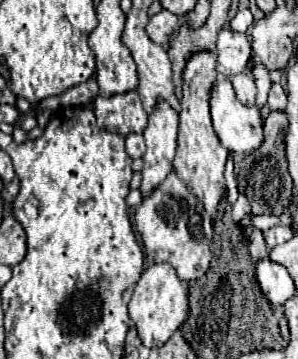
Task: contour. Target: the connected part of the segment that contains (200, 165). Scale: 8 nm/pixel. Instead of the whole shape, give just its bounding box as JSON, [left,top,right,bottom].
[174,51,228,215]

